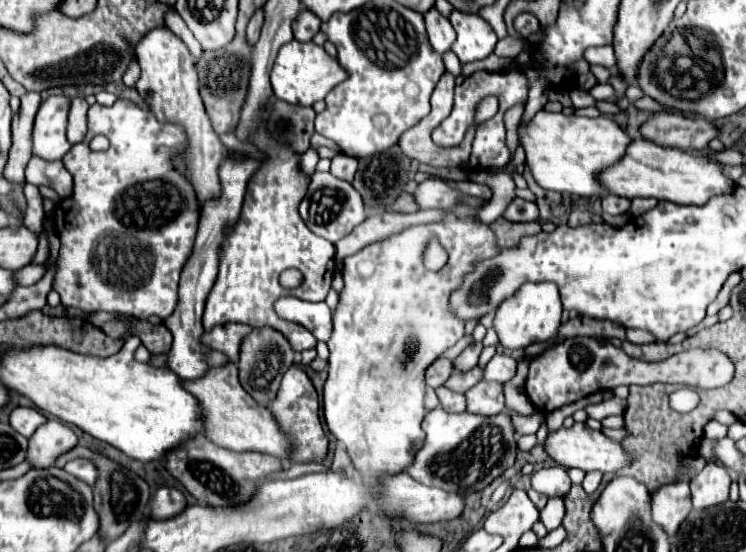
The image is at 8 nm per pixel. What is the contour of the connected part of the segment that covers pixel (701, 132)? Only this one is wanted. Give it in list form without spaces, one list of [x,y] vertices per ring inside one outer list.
[[[654,114],[652,120],[640,128],[646,140],[652,140],[666,148],[676,148],[682,152],[696,152],[708,146],[708,142],[718,134],[716,128],[704,118],[682,118],[678,114]]]

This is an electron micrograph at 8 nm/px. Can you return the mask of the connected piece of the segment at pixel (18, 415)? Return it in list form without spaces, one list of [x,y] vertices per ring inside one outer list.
[[[18,406],[18,408],[14,408],[14,410],[10,412],[10,426],[12,426],[18,434],[22,434],[22,436],[26,436],[26,438],[30,438],[30,436],[36,432],[36,428],[42,426],[44,422],[46,422],[44,414],[40,414],[40,412],[34,410],[34,408],[22,408],[22,406]]]

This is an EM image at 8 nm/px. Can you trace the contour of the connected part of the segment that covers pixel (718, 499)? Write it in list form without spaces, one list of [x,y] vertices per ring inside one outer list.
[[[718,462],[706,464],[704,470],[690,482],[692,506],[702,510],[708,506],[724,504],[728,500],[728,488],[730,488],[728,470]]]

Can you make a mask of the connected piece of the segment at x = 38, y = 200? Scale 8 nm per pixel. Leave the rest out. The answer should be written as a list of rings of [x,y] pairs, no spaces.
[[[26,183],[26,228],[32,230],[34,234],[40,234],[42,230],[42,220],[44,220],[44,208],[43,208],[43,198],[40,194],[39,188],[36,186]]]

